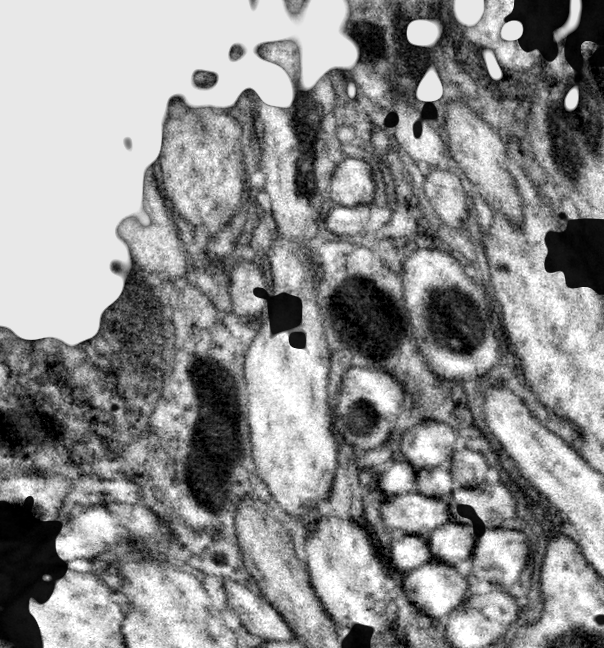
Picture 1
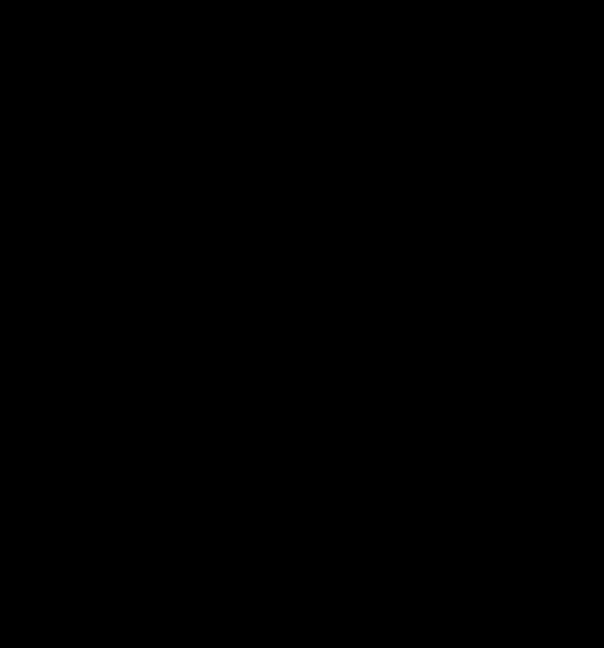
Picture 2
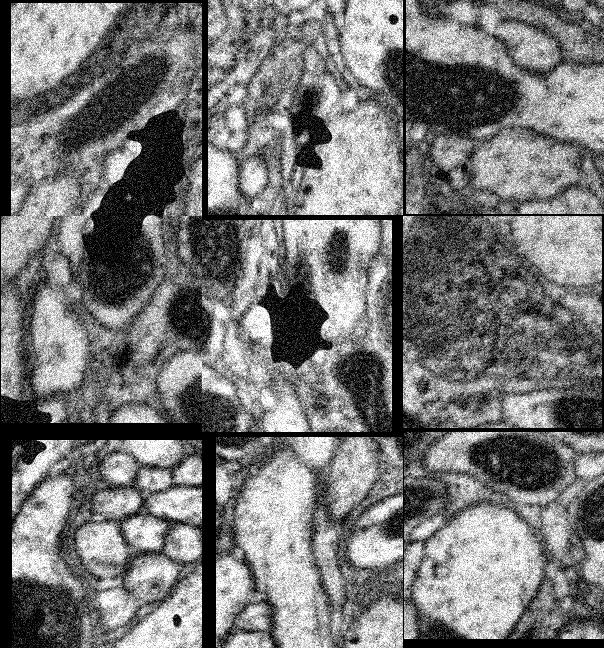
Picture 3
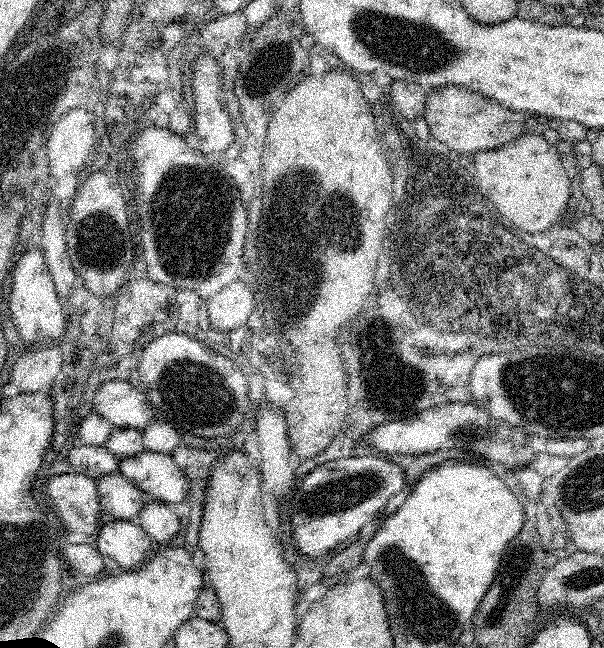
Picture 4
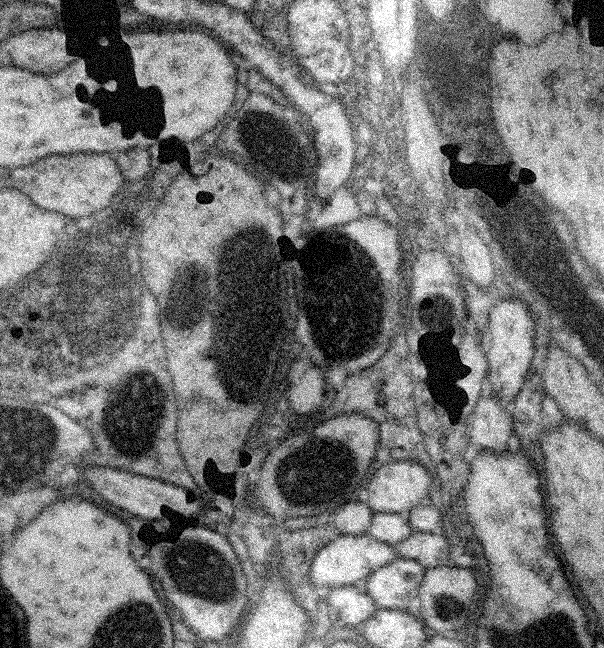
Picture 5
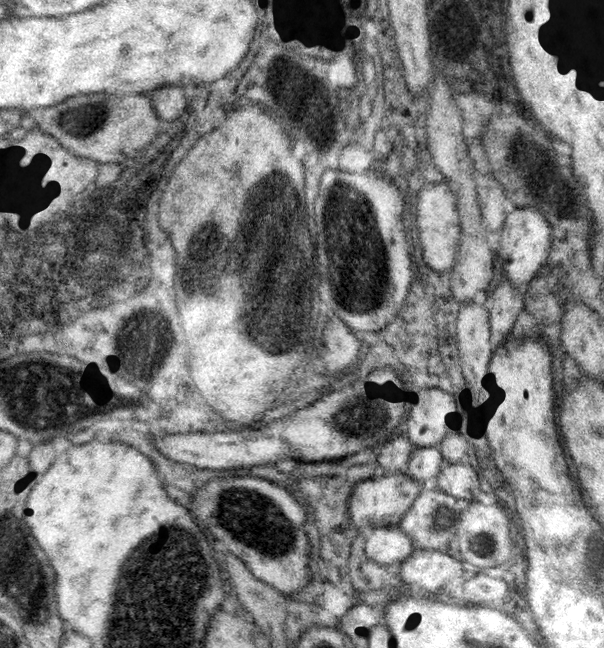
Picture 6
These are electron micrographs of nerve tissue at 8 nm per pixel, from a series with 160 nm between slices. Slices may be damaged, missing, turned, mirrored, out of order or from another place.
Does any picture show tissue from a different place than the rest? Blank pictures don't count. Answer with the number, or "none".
none

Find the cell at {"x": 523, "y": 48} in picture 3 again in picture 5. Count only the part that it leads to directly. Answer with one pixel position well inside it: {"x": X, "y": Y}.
{"x": 45, "y": 51}

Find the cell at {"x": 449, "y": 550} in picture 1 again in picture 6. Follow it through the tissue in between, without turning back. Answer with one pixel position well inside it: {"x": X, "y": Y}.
{"x": 431, "y": 521}

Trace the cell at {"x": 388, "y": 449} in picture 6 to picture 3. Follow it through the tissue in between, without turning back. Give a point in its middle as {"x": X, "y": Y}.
{"x": 191, "y": 472}

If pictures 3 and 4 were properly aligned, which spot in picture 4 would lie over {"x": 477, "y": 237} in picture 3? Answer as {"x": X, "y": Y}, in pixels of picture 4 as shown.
{"x": 456, "y": 192}

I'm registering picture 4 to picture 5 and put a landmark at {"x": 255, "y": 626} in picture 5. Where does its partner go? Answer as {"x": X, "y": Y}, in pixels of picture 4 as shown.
{"x": 256, "y": 560}

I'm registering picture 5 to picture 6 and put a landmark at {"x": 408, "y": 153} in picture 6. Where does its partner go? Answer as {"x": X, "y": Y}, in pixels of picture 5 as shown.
{"x": 404, "y": 216}

